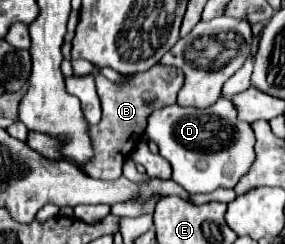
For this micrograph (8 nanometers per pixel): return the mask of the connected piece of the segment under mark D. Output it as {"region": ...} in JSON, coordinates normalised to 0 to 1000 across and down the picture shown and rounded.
{"region":[[[768,402],[747,434],[726,451],[691,451],[670,434],[579,434],[565,451],[537,451],[537,467],[516,484],[509,566],[544,582],[558,598],[558,631],[593,656],[607,689],[607,738],[635,754],[656,787],[747,787],[768,762],[818,770],[832,738],[874,697],[895,623],[888,623],[888,533],[867,500],[832,492],[825,434],[796,402]]]}

